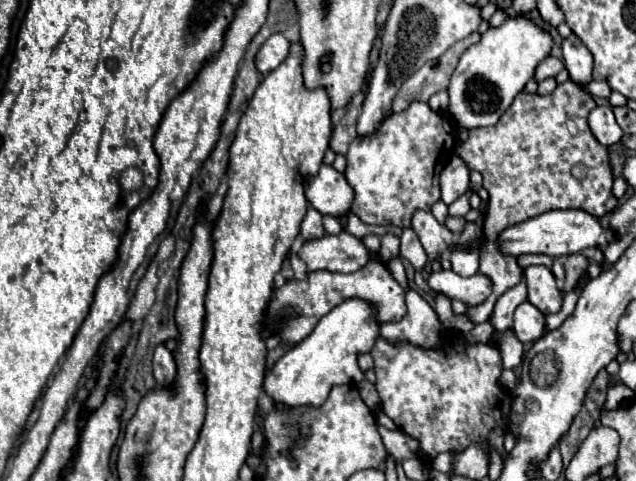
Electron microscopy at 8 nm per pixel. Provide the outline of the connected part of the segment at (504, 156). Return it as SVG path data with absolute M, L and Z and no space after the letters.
M572 80L560 84L548 96L520 92L498 124L492 128L474 128L468 140L456 146L464 162L482 174L484 188L490 194L484 216L480 272L492 280L494 288L486 302L468 308L474 324L488 320L496 300L524 278L516 256L508 256L500 250L498 236L506 228L556 208L580 208L594 216L604 216L618 206L612 194L614 176L608 148L594 138L588 126L588 114L594 108L596 102L588 90Z

